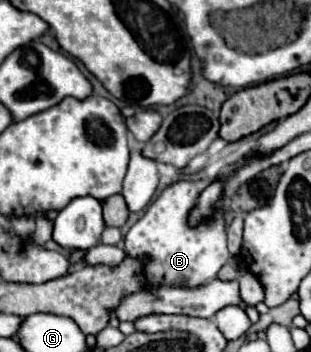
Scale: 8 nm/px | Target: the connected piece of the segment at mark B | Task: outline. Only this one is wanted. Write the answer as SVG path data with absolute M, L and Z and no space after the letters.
M175 182L165 188L161 196L147 208L145 216L129 230L125 236L125 250L129 256L149 254L151 262L145 268L149 286L173 284L181 288L197 288L217 278L217 272L223 264L229 262L227 236L225 236L225 220L223 212L215 212L213 224L201 224L197 228L189 228L185 224L185 216L189 208L197 202L199 192L209 182Z

